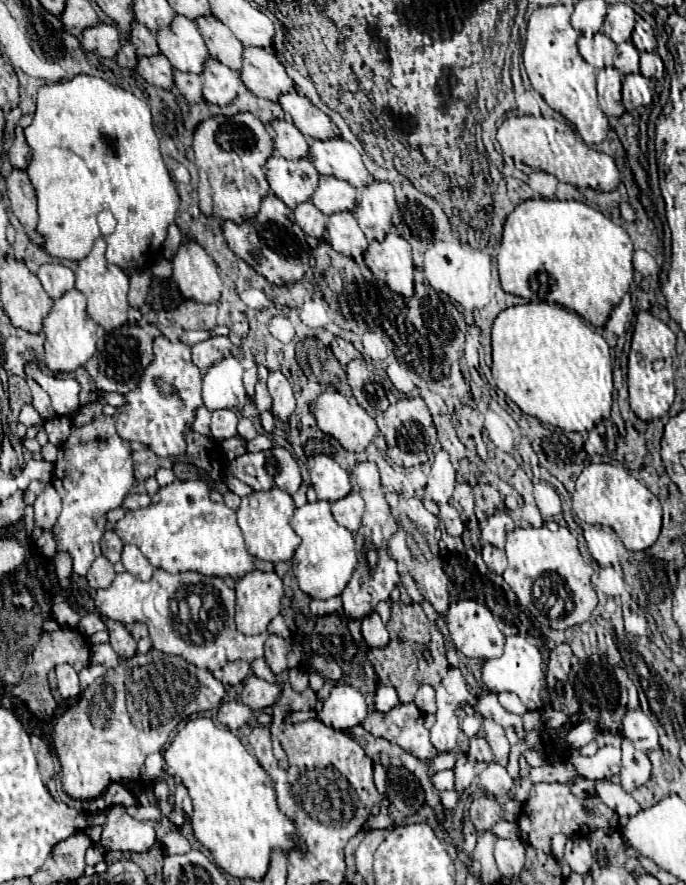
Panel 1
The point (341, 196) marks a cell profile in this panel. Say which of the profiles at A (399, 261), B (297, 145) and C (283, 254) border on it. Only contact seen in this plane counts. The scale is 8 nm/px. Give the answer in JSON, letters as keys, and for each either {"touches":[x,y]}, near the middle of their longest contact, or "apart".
{"A":"apart","B":"apart","C":"apart"}

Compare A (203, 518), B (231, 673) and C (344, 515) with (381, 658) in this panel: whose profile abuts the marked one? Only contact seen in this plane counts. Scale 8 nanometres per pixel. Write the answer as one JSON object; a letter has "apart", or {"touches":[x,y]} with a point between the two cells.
{"A":"apart","B":"apart","C":"apart"}

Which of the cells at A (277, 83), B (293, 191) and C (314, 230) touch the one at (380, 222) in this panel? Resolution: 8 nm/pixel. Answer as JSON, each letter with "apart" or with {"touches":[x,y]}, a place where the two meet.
{"A":"apart","B":"apart","C":"apart"}

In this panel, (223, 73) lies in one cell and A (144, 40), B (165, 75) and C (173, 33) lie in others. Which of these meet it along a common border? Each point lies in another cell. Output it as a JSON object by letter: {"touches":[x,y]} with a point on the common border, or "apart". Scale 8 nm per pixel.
{"A":"apart","B":"apart","C":{"touches":[204,66]}}

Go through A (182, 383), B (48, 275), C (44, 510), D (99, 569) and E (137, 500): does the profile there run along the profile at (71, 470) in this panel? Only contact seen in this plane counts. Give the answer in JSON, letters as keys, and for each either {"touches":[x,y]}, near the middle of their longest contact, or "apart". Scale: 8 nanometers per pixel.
{"A":{"touches":[117,431]},"B":"apart","C":{"touches":[60,503]},"D":{"touches":[91,565]},"E":{"touches":[125,496]}}

